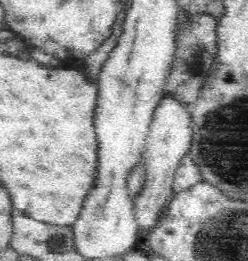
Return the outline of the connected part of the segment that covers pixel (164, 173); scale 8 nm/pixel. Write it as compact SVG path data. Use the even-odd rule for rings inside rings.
M162 99L154 110L148 135L144 142L144 151L141 154L144 163L144 183L141 188L130 194L135 222L138 226L137 239L143 242L145 235L153 226L157 226L160 217L165 212L168 201L174 194L174 172L180 163L181 157L190 151L192 142L191 109L185 108L176 100Z

